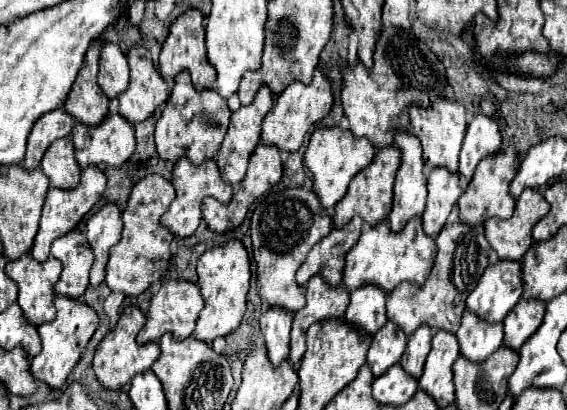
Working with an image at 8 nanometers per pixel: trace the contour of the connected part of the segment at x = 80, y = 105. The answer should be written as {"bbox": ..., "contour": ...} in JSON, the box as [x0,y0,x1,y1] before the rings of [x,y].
{"bbox":[64,42,110,126],"contour":[[[94,42],[86,52],[84,64],[76,76],[76,82],[64,102],[68,114],[72,114],[80,124],[96,126],[108,114],[110,100],[104,96],[100,86],[96,86],[96,70],[98,70],[98,54],[104,42]]]}

